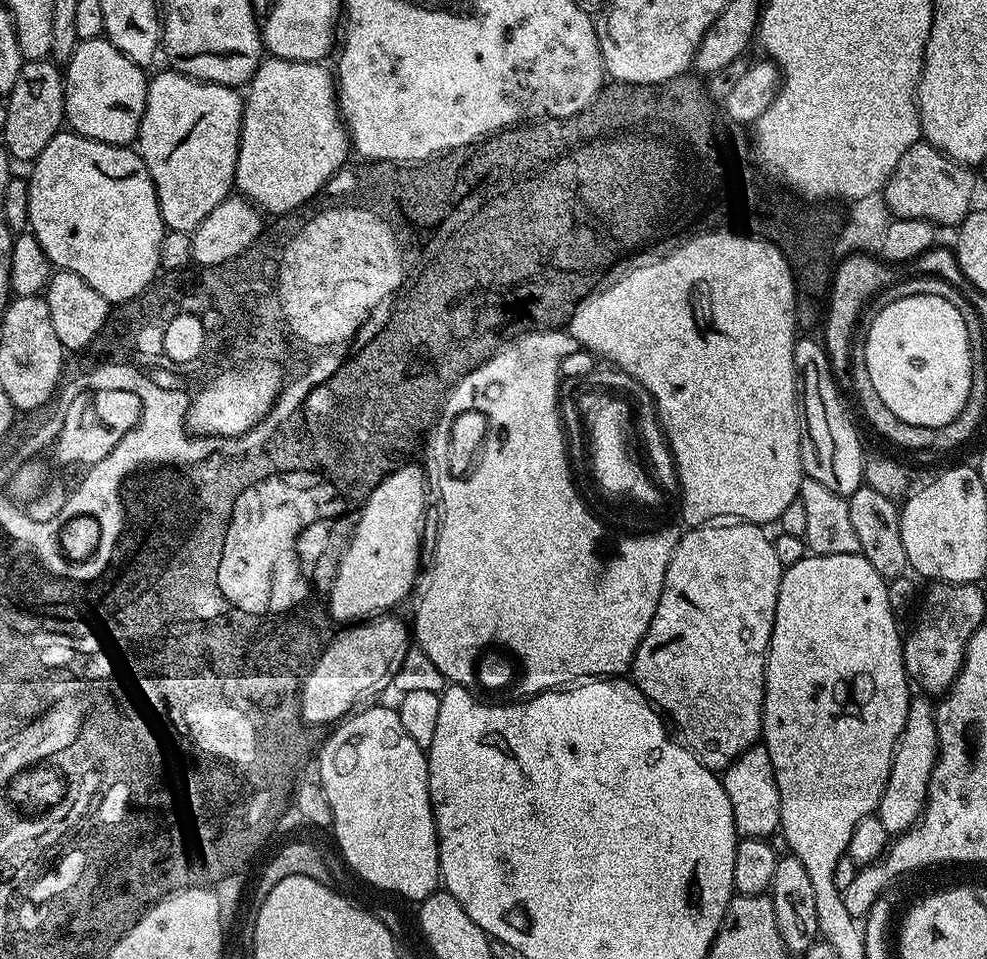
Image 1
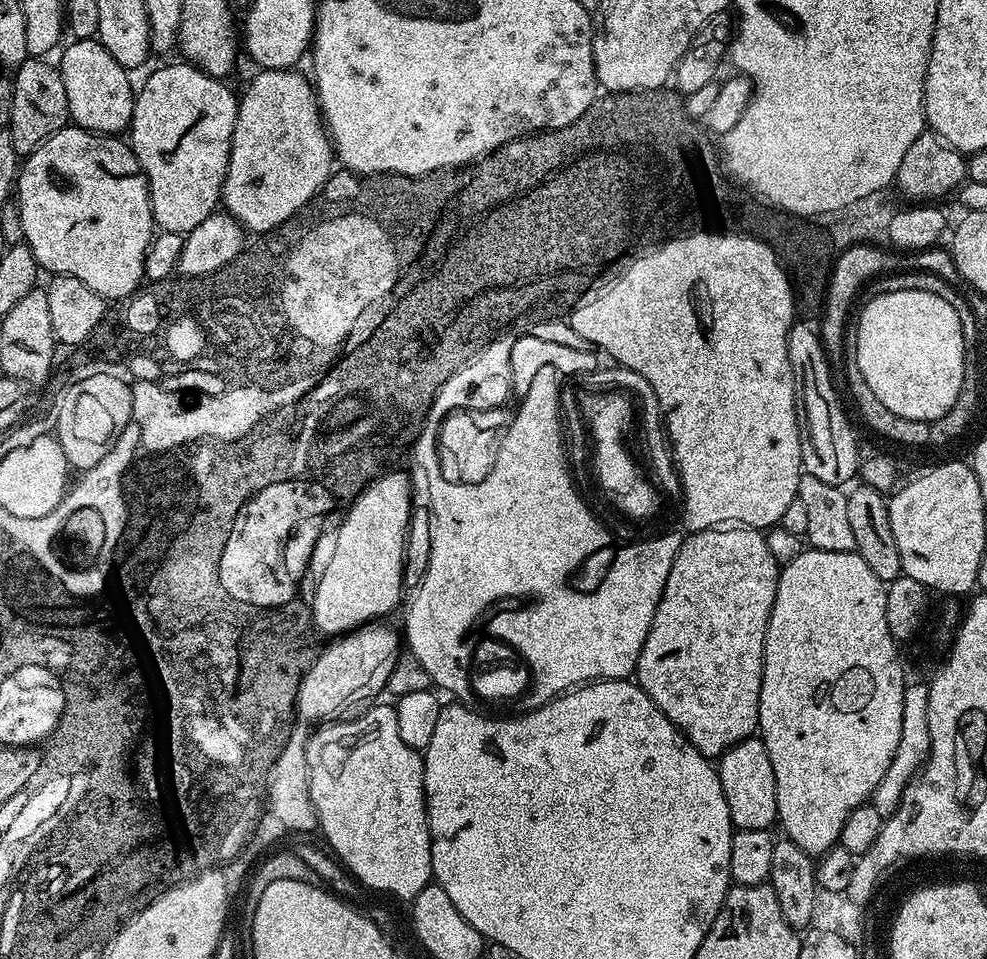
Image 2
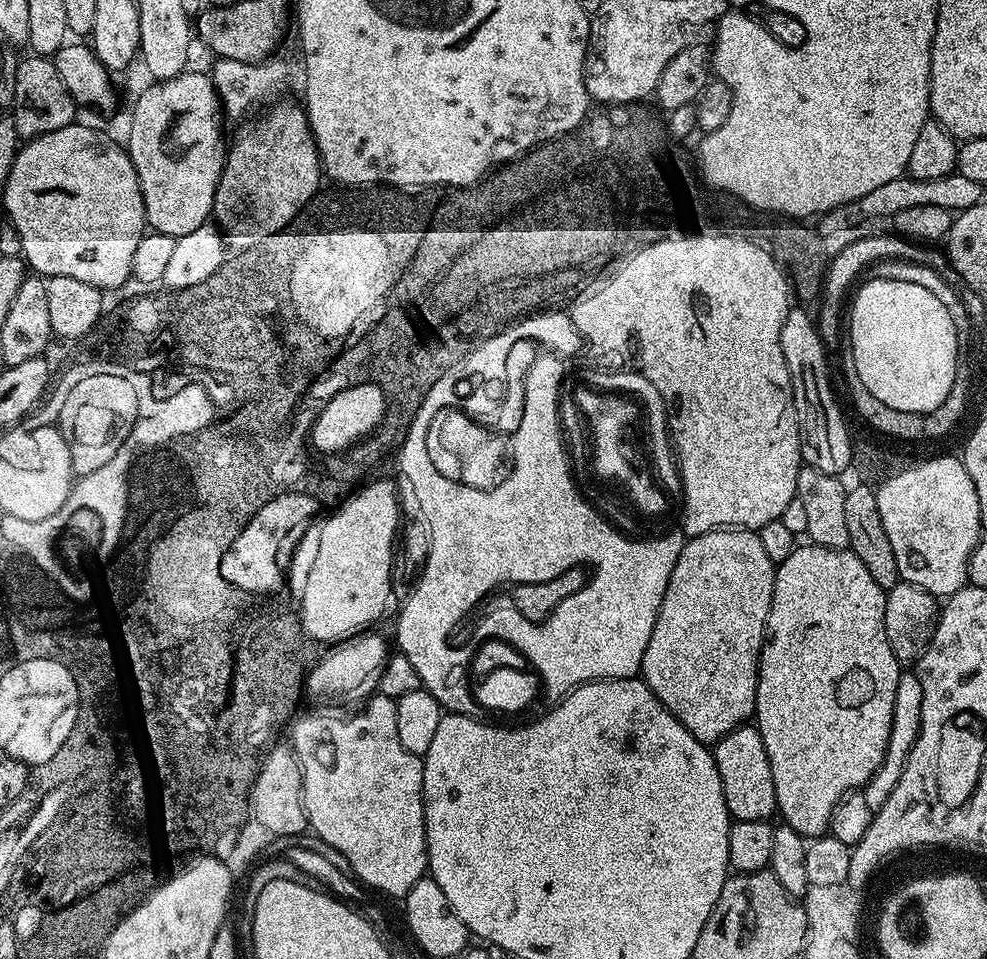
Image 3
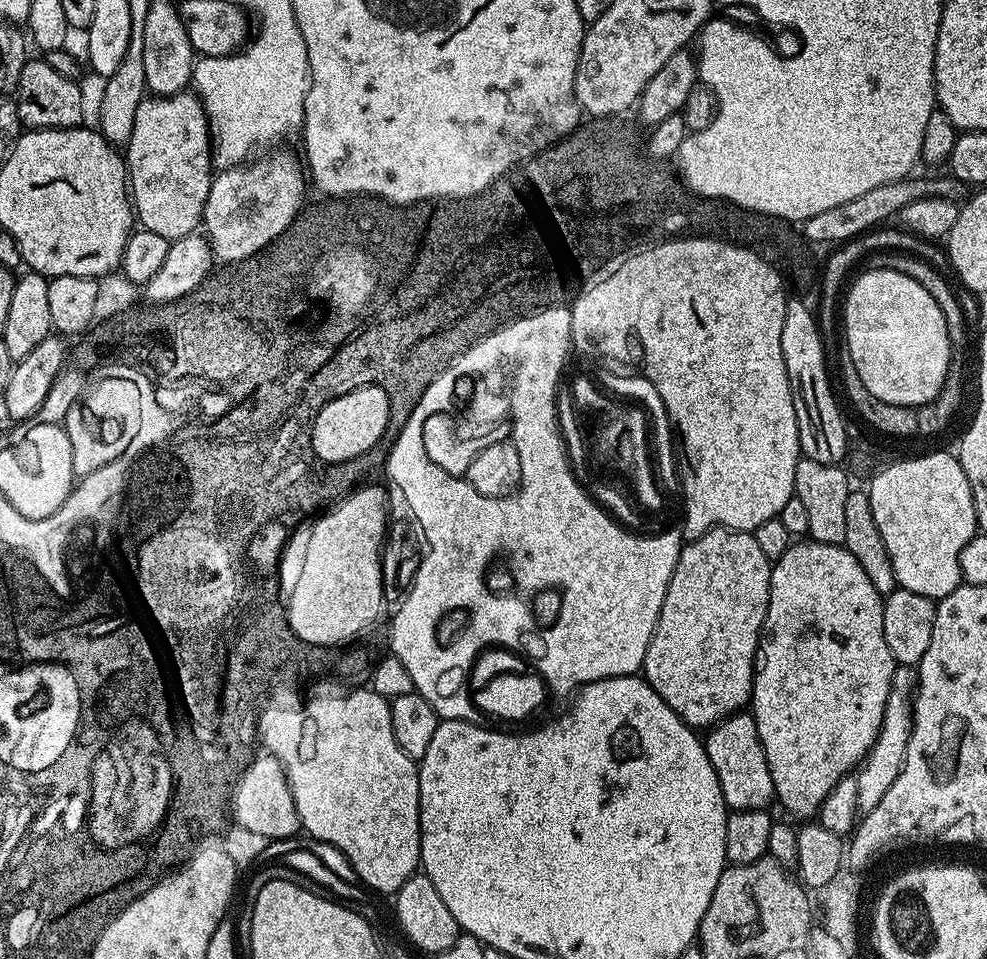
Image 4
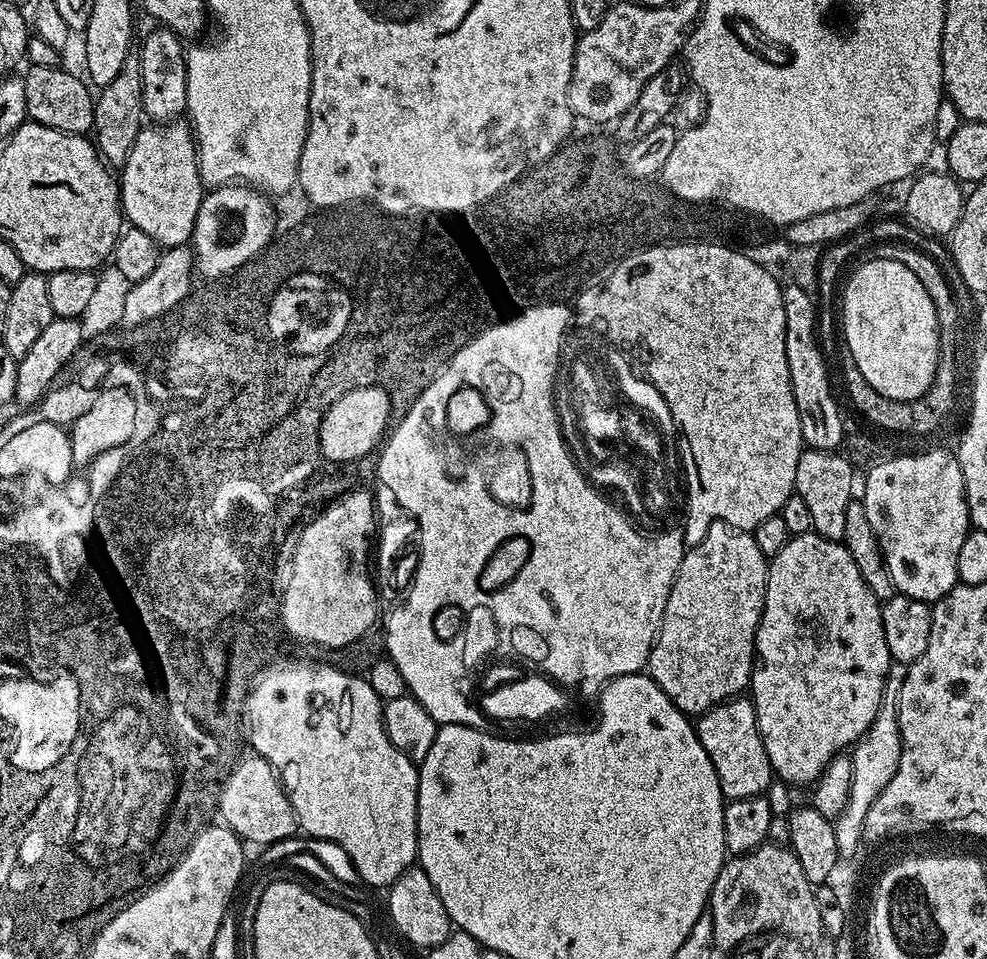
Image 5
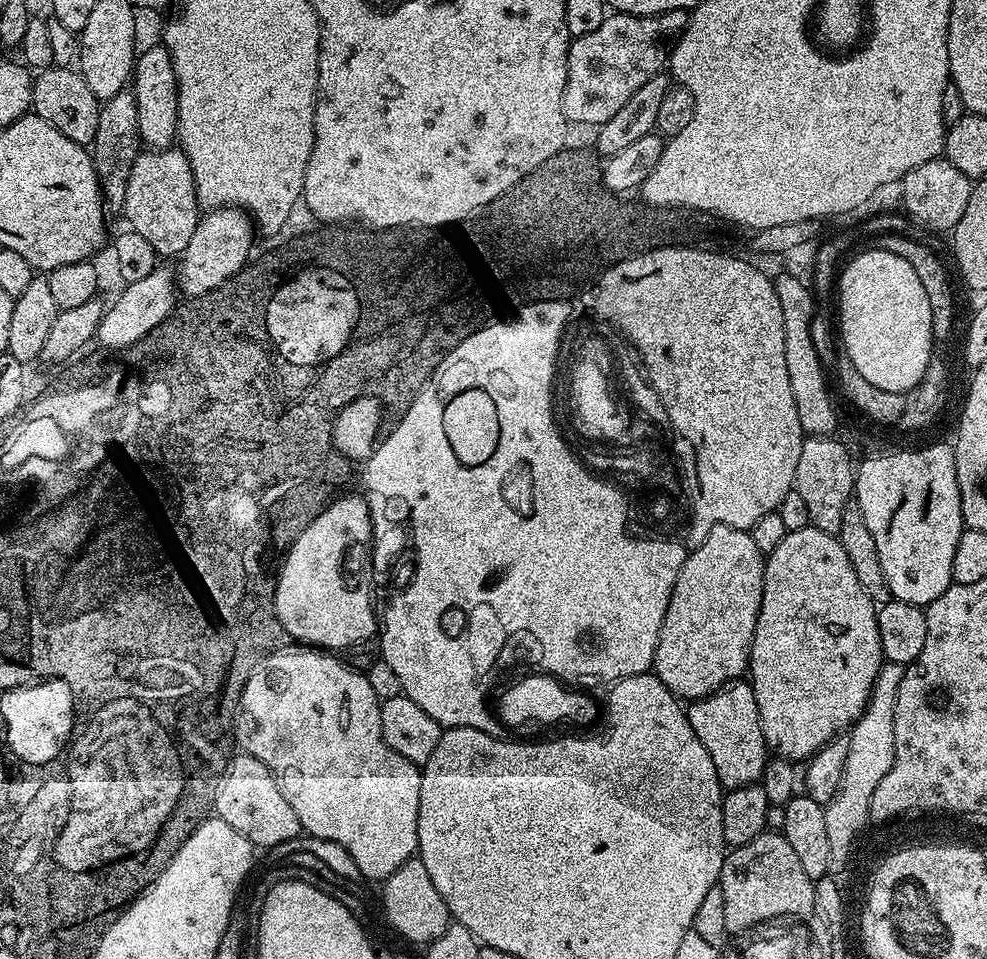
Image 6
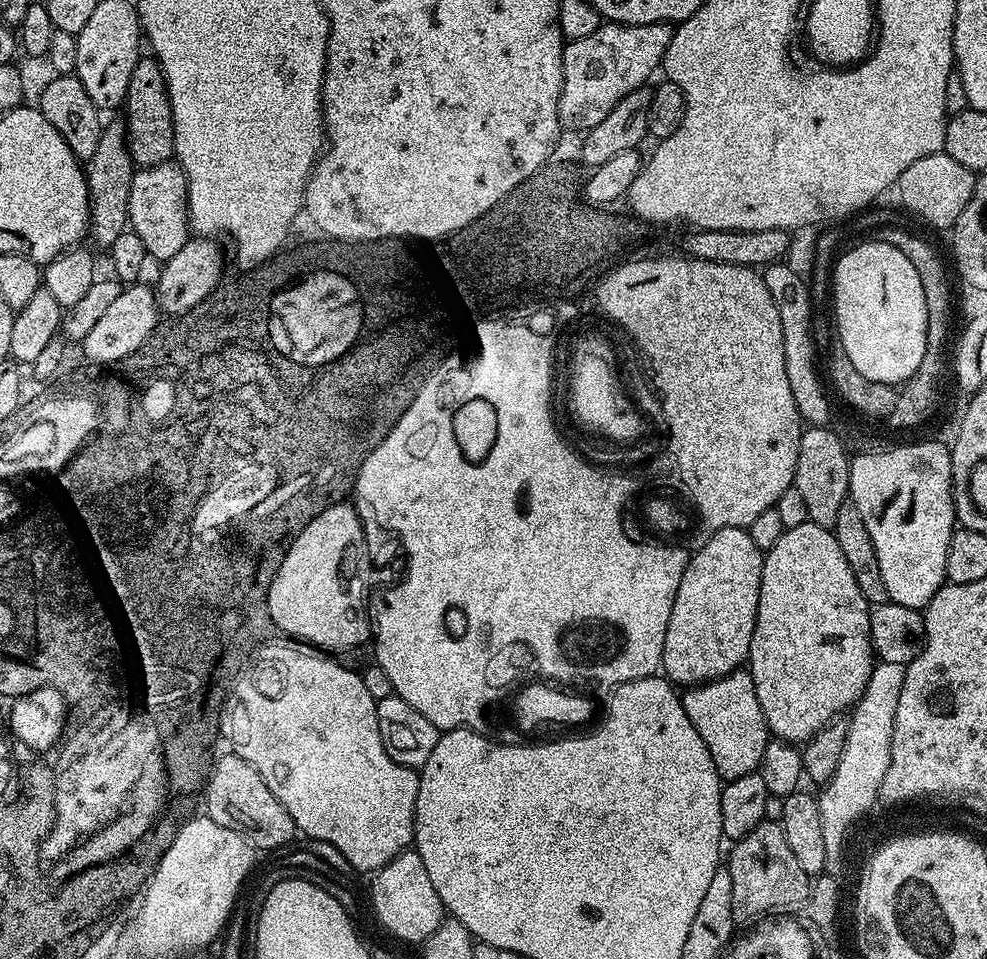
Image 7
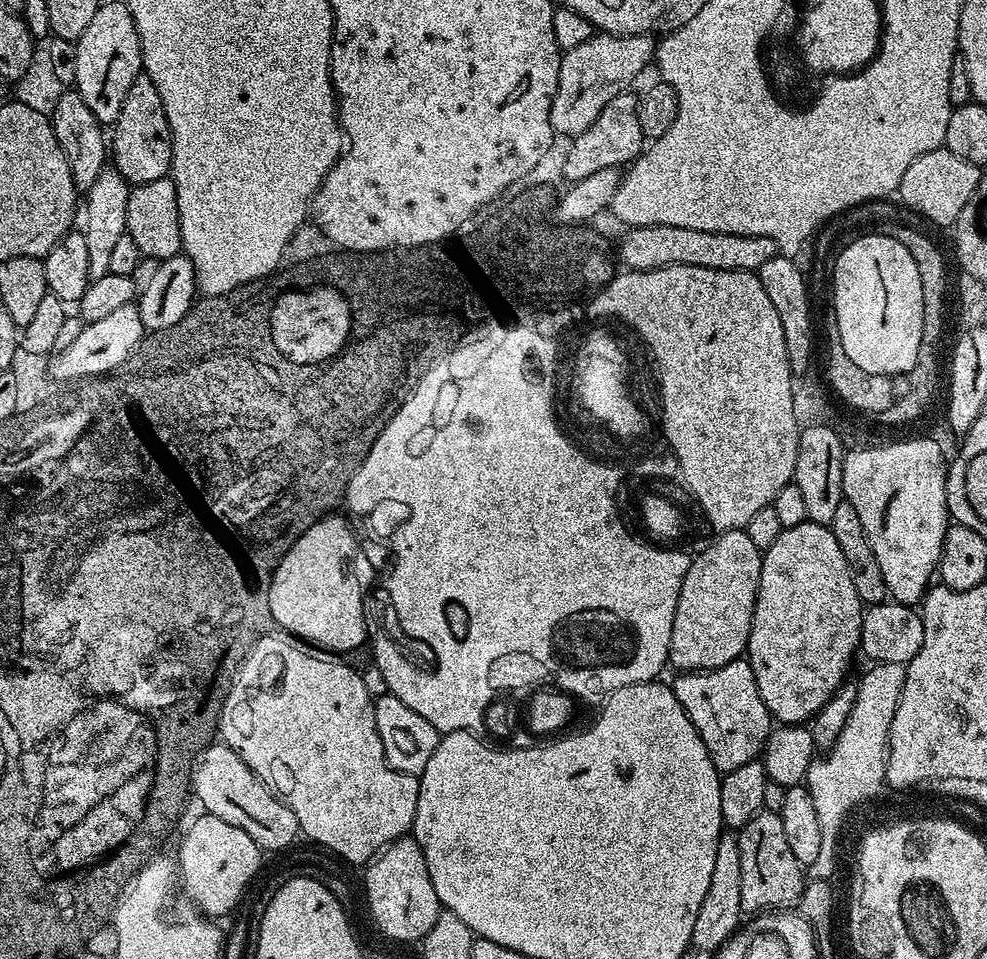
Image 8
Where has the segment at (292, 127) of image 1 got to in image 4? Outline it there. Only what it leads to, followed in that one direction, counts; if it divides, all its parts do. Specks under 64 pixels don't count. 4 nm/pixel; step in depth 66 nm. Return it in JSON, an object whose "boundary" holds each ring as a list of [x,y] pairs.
{"boundary":[[[284,150],[273,151],[263,158],[253,159],[243,166],[225,168],[213,175],[210,194],[206,198],[206,206],[204,207],[202,232],[207,239],[209,253],[215,259],[217,256],[221,260],[219,262],[221,265],[238,263],[240,260],[250,258],[256,252],[262,251],[264,247],[278,239],[299,215],[302,205],[305,203],[304,180],[306,184],[306,172],[297,157],[296,161],[290,153],[280,151]]]}

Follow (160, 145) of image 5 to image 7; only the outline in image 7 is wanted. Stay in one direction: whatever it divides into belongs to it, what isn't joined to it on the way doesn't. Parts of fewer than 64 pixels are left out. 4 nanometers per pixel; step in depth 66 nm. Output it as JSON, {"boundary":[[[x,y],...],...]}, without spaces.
{"boundary":[[[169,162],[134,172],[133,181],[130,182],[128,223],[131,231],[142,238],[142,246],[146,246],[153,261],[163,262],[174,258],[174,254],[186,246],[190,239],[188,179],[184,177],[179,164]]]}

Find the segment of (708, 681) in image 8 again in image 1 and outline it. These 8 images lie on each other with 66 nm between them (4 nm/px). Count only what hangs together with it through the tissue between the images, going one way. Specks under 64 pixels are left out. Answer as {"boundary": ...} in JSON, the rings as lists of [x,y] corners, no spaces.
{"boundary":[[[763,746],[748,748],[724,769],[722,779],[726,798],[730,798],[730,810],[734,810],[737,837],[762,840],[777,835],[780,827],[780,795],[768,751]]]}

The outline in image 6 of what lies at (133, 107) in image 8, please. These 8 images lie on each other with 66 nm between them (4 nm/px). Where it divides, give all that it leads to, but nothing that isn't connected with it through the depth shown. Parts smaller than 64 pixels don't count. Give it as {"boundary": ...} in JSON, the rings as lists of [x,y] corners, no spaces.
{"boundary":[[[163,43],[139,53],[132,69],[130,91],[137,100],[139,143],[148,150],[171,148],[177,143],[178,82],[174,74],[174,62]]]}

